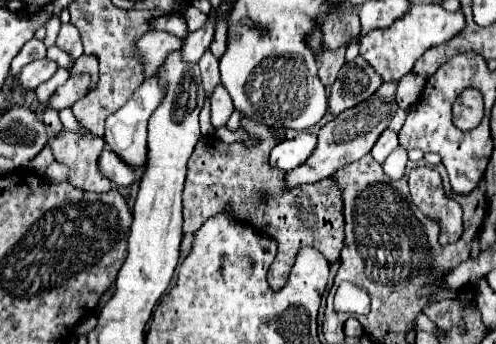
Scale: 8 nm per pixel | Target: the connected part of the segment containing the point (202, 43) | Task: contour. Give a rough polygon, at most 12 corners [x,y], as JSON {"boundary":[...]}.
{"boundary":[[213,22],[191,32],[183,58],[197,62],[213,40]]}

